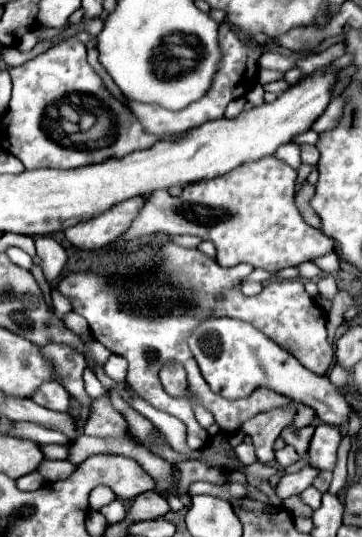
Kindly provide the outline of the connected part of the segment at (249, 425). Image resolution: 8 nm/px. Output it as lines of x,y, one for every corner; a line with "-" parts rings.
290,399
286,407
258,413
256,417
248,419
242,425
242,431
252,439
252,445
256,449
260,463
270,463
274,459
274,441
280,435
280,431
294,421
292,417
296,415
298,405
304,405
304,403

